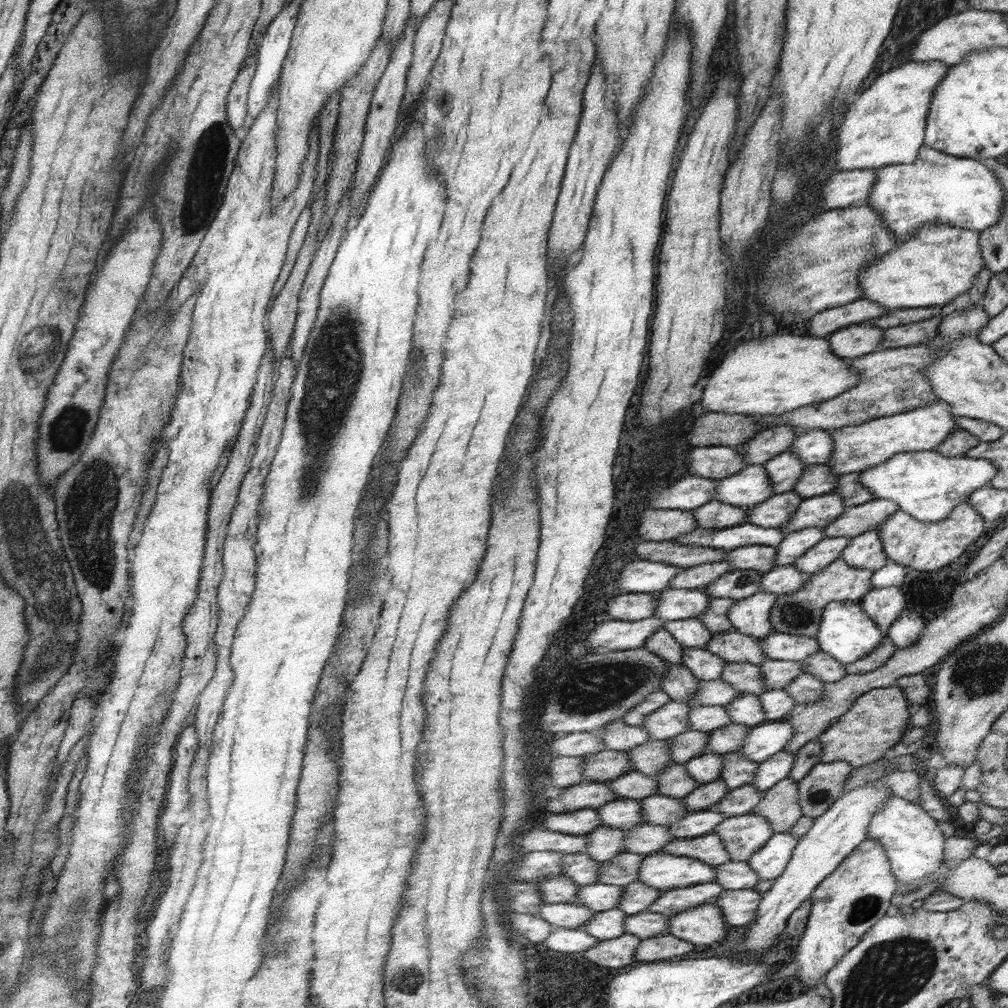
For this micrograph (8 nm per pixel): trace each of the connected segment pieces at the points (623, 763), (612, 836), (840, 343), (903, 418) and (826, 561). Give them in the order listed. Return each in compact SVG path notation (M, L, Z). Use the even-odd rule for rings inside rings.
M604 751L585 758L584 780L594 782L610 782L628 772L634 771L633 763L626 751Z
M600 825L586 834L588 850L584 852L598 862L612 860L622 852L626 852L624 836L626 836L625 830Z
M858 324L842 328L830 334L827 339L836 356L852 360L878 349L882 336L884 329L870 324Z
M934 401L918 410L908 410L877 418L859 426L844 426L828 431L834 441L834 452L832 458L824 463L830 465L830 469L839 475L862 472L881 465L890 457L902 452L934 451L938 444L942 444L952 431L958 428L956 415L950 410L950 405L944 401Z
M826 537L824 540L820 540L814 548L810 548L804 556L800 556L796 562L792 562L792 565L807 575L822 572L826 566L830 566L830 562L834 562L840 557L850 539Z

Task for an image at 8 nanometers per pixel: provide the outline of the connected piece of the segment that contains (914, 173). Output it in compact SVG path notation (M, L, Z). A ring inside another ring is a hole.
M924 146L914 163L891 165L878 169L877 180L872 184L872 192L868 195L869 200L866 204L872 206L898 239L904 241L914 236L917 230L924 225L948 225L975 231L986 230L994 226L1005 210L1006 189L987 163L955 157L935 150L933 147Z

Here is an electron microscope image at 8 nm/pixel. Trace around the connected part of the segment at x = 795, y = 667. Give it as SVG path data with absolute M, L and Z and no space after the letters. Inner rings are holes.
M766 660L760 667L761 674L765 679L767 691L786 689L804 670L802 661L792 660Z

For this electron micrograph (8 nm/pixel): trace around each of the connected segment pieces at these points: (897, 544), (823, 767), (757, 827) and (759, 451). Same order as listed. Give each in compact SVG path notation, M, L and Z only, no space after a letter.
M960 502L949 517L940 522L922 522L921 519L898 509L877 528L884 553L889 560L902 566L910 566L914 570L932 572L960 558L968 550L968 546L972 546L984 534L986 523L970 503Z
M842 761L816 764L812 771L802 780L796 782L798 783L799 803L803 814L815 819L826 813L826 810L829 810L830 806L837 801L837 798L844 794L846 778L850 776L850 772L854 769L850 764Z
M742 814L724 818L712 833L722 837L726 851L734 862L748 862L773 837L770 821L762 815Z
M787 424L774 426L748 438L746 444L740 444L739 448L744 453L744 459L748 465L764 465L775 456L790 451L790 446L797 434L797 430Z

